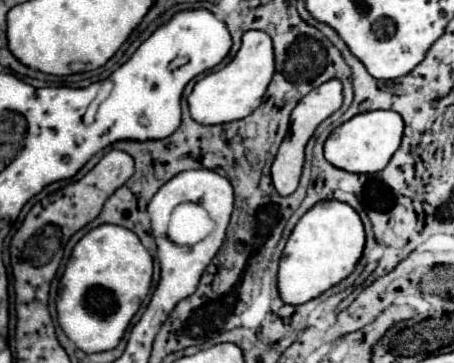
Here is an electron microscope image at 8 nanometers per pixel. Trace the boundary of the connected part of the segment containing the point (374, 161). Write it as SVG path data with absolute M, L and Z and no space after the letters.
M368 111L368 113L352 117L350 121L342 123L330 133L324 145L324 155L338 169L344 169L350 173L378 173L388 165L388 161L400 147L402 131L404 131L404 121L398 113Z

